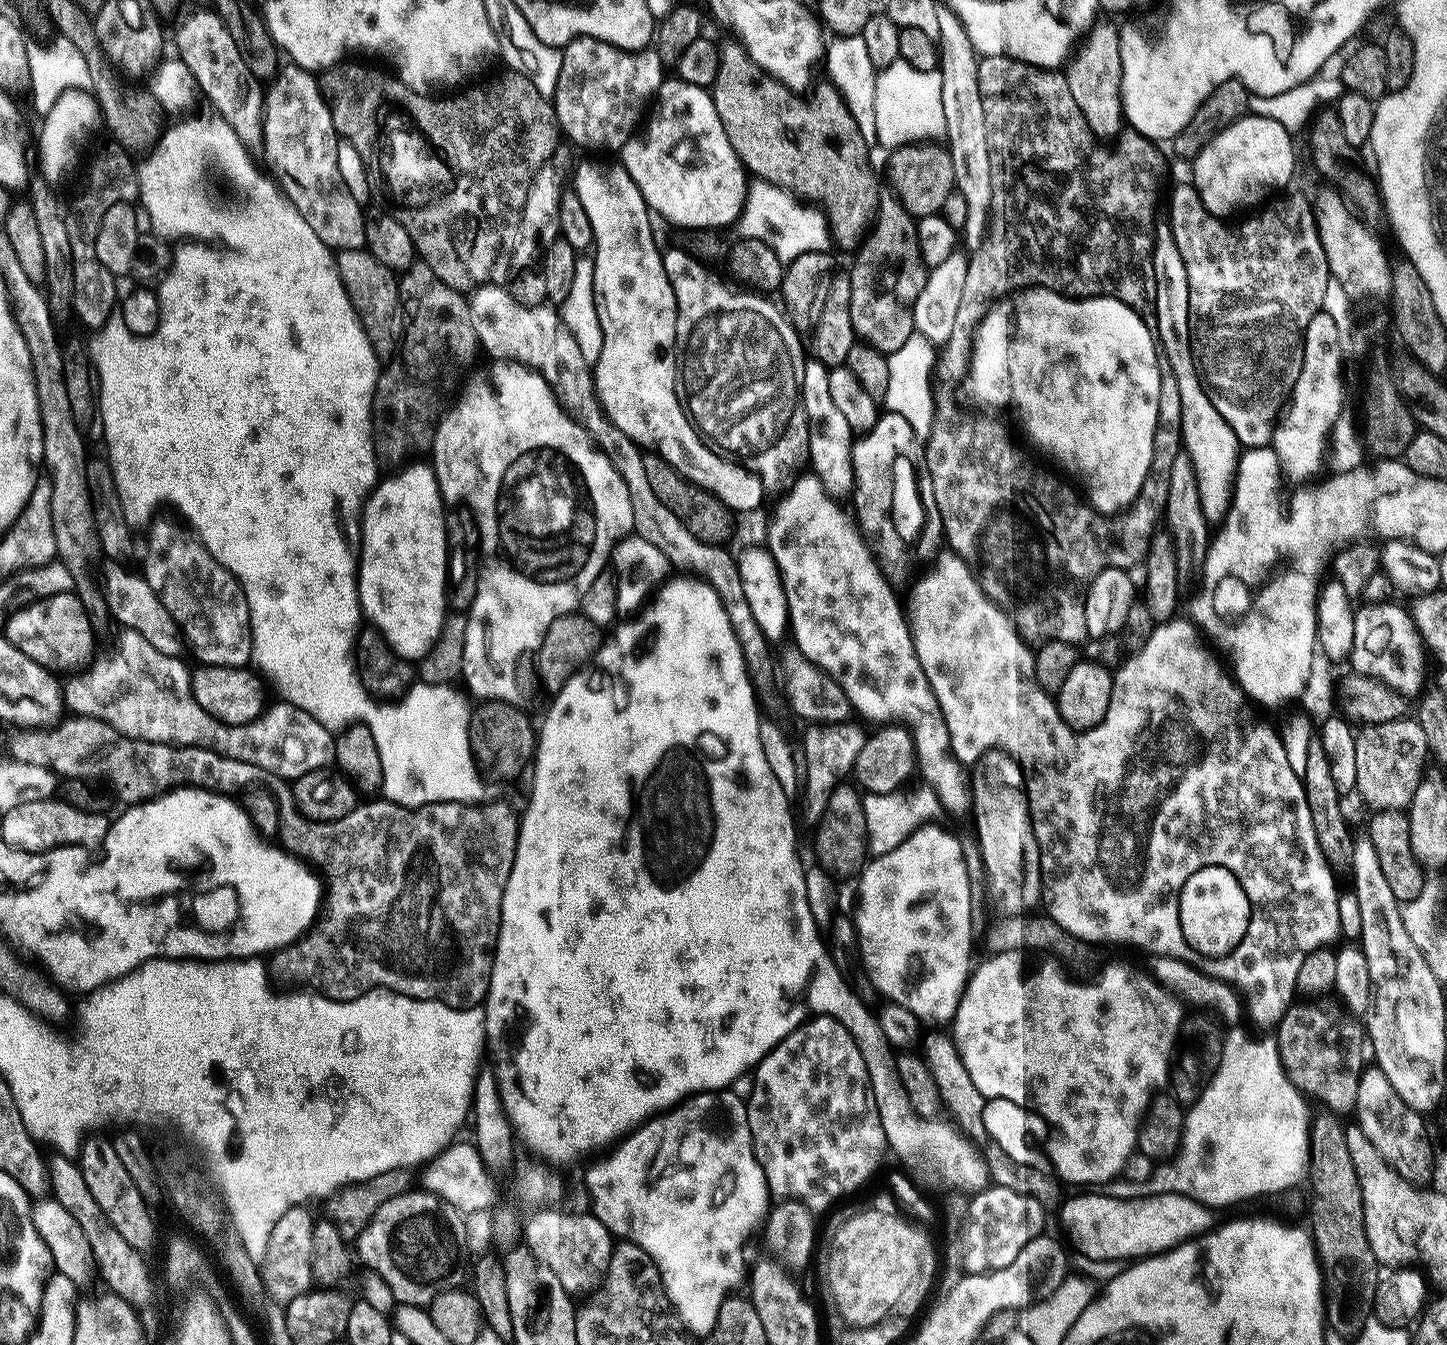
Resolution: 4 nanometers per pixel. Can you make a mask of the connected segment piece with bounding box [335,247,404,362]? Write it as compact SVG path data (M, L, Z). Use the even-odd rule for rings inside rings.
M367 247L336 252L335 258L342 286L368 336L377 361L391 360L399 349L400 336L404 333L404 315L400 305L400 286L397 273L382 266L382 262L378 262L378 258L374 258L374 254L370 254Z

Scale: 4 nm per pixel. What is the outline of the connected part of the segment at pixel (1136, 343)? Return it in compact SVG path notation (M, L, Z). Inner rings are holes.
M1025 288L1011 298L998 302L989 309L975 332L978 334L976 349L972 352L973 364L976 365L978 382L981 388L994 389L995 395L1008 400L1016 400L1016 408L1020 408L1020 416L1024 416L1024 424L1032 428L1034 442L1041 449L1044 448L1065 468L1066 471L1076 471L1078 479L1084 483L1087 503L1091 504L1102 514L1120 514L1129 508L1136 500L1136 495L1148 477L1154 454L1156 441L1156 426L1160 423L1160 359L1158 344L1154 339L1154 332L1144 319L1130 306L1113 296L1094 296L1091 298L1073 298L1053 292L1051 288Z

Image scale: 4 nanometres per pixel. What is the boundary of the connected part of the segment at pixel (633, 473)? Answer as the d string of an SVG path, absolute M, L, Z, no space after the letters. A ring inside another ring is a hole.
M564 336L564 342L558 342L558 350L560 350L560 356L562 356L564 366L566 366L566 374L562 374L562 378L560 378L560 388L562 388L560 392L562 394L570 394L570 388L576 388L576 392L572 392L572 394L576 394L576 398L572 398L572 410L567 412L567 414L582 414L584 416L584 422L588 422L590 424L590 430L594 430L594 434L598 436L598 438L592 440L592 443L611 462L614 470L618 470L622 482L626 482L626 490L630 494L630 506L634 506L635 535L646 538L646 542L650 542L650 546L658 546L658 550L662 550L662 554L666 554L669 565L673 569L681 568L684 571L681 573L703 581L716 592L726 612L726 618L729 619L733 637L737 639L741 654L744 656L744 666L748 671L749 679L752 680L752 687L756 689L757 693L764 694L764 691L771 686L772 679L775 676L777 679L778 676L777 669L774 667L774 652L772 656L771 650L768 649L770 647L770 641L764 636L763 631L758 626L758 622L754 620L753 611L750 610L749 603L746 602L745 591L742 590L741 579L738 576L736 556L732 552L731 554L728 553L726 550L727 547L719 544L707 544L698 538L694 538L694 534L690 534L690 530L686 530L684 523L670 510L666 510L666 506L662 506L662 502L658 502L658 497L654 495L654 490L650 487L650 481L646 478L646 469L642 467L645 453L633 440L626 438L626 434L622 434L616 426L609 423L607 417L601 411L599 401L596 399L593 369L586 362L586 358L582 358L582 350L578 350L578 342L574 342L574 336Z

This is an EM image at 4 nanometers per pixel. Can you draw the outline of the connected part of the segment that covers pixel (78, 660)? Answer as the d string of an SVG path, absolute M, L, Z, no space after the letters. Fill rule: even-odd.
M75 591L49 596L47 600L38 600L27 608L15 609L3 625L2 634L11 644L18 646L26 658L56 674L79 673L87 669L94 659L92 651L96 648L97 633Z

